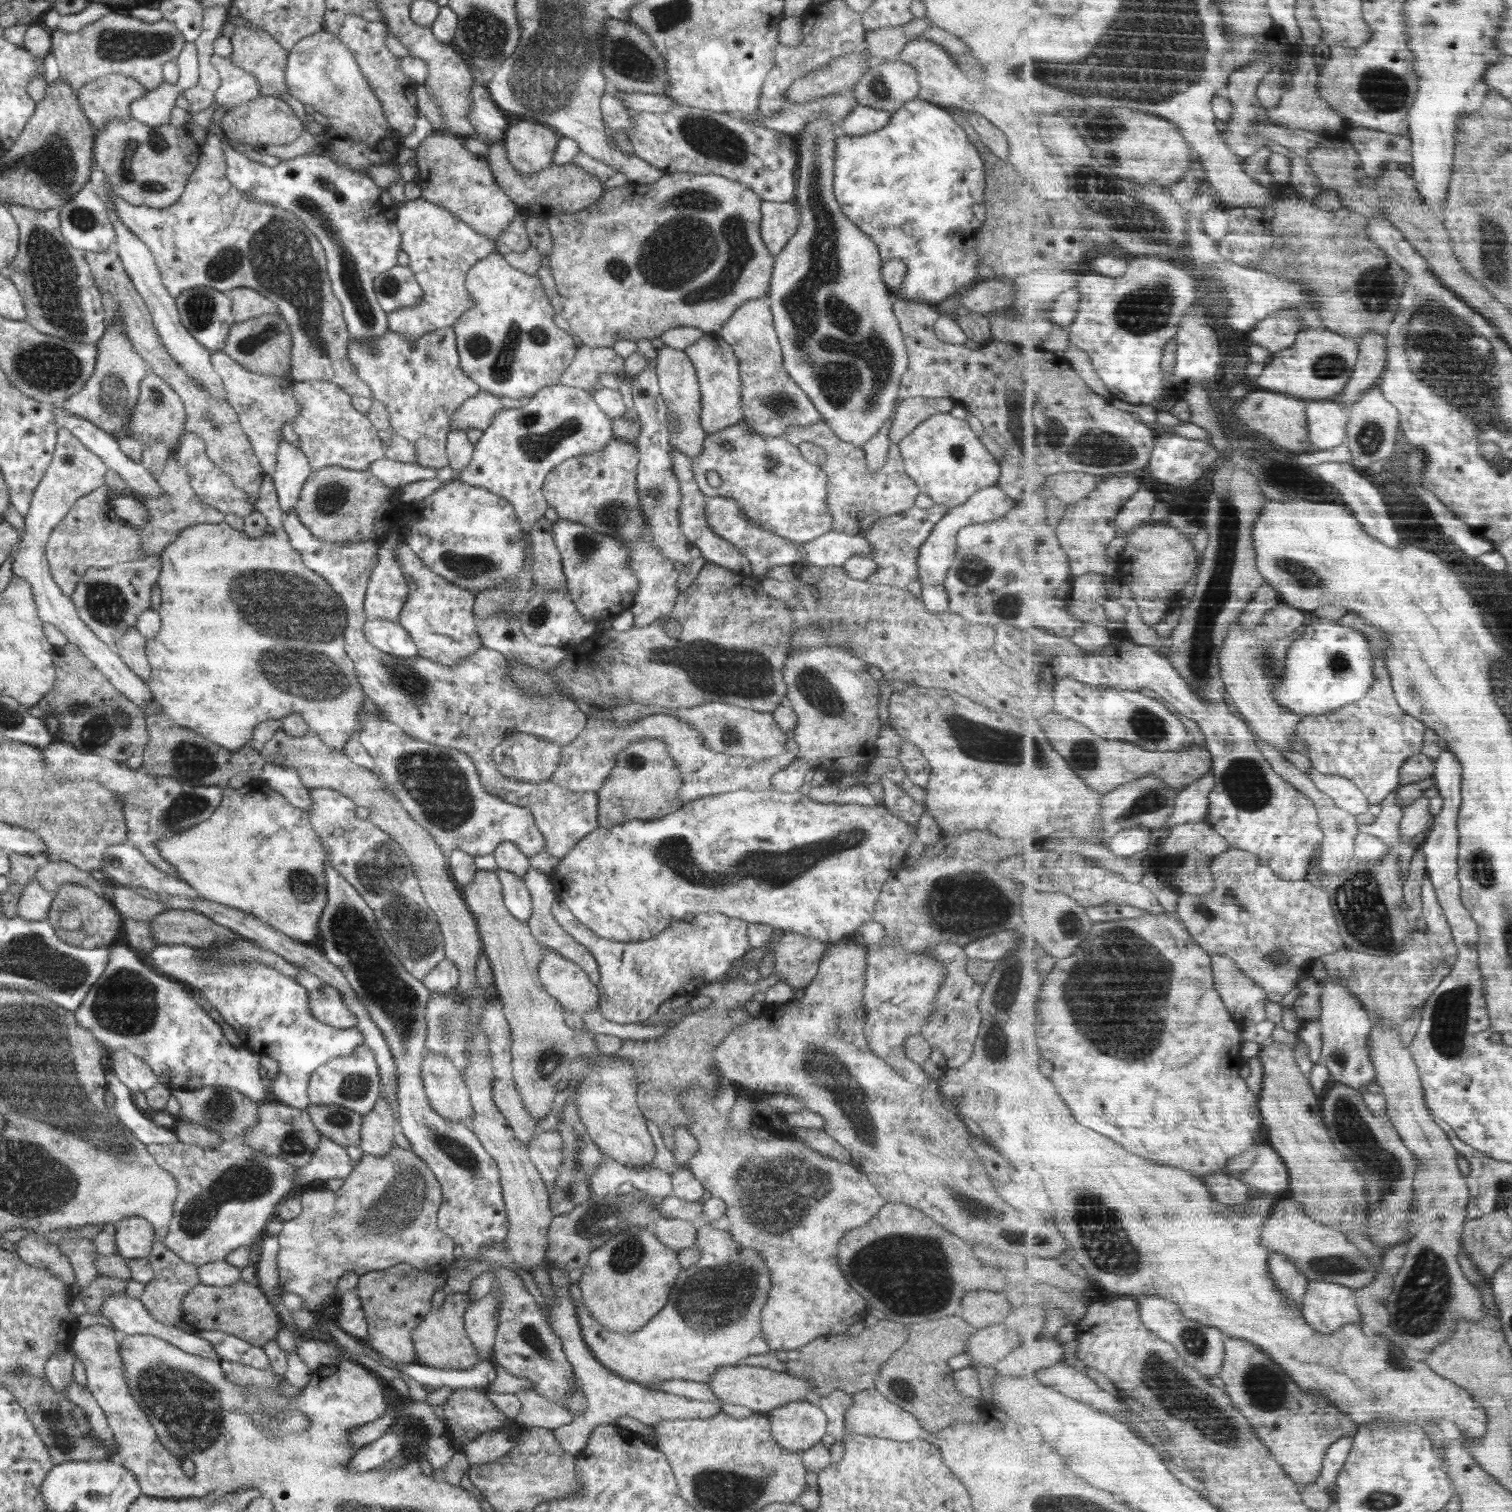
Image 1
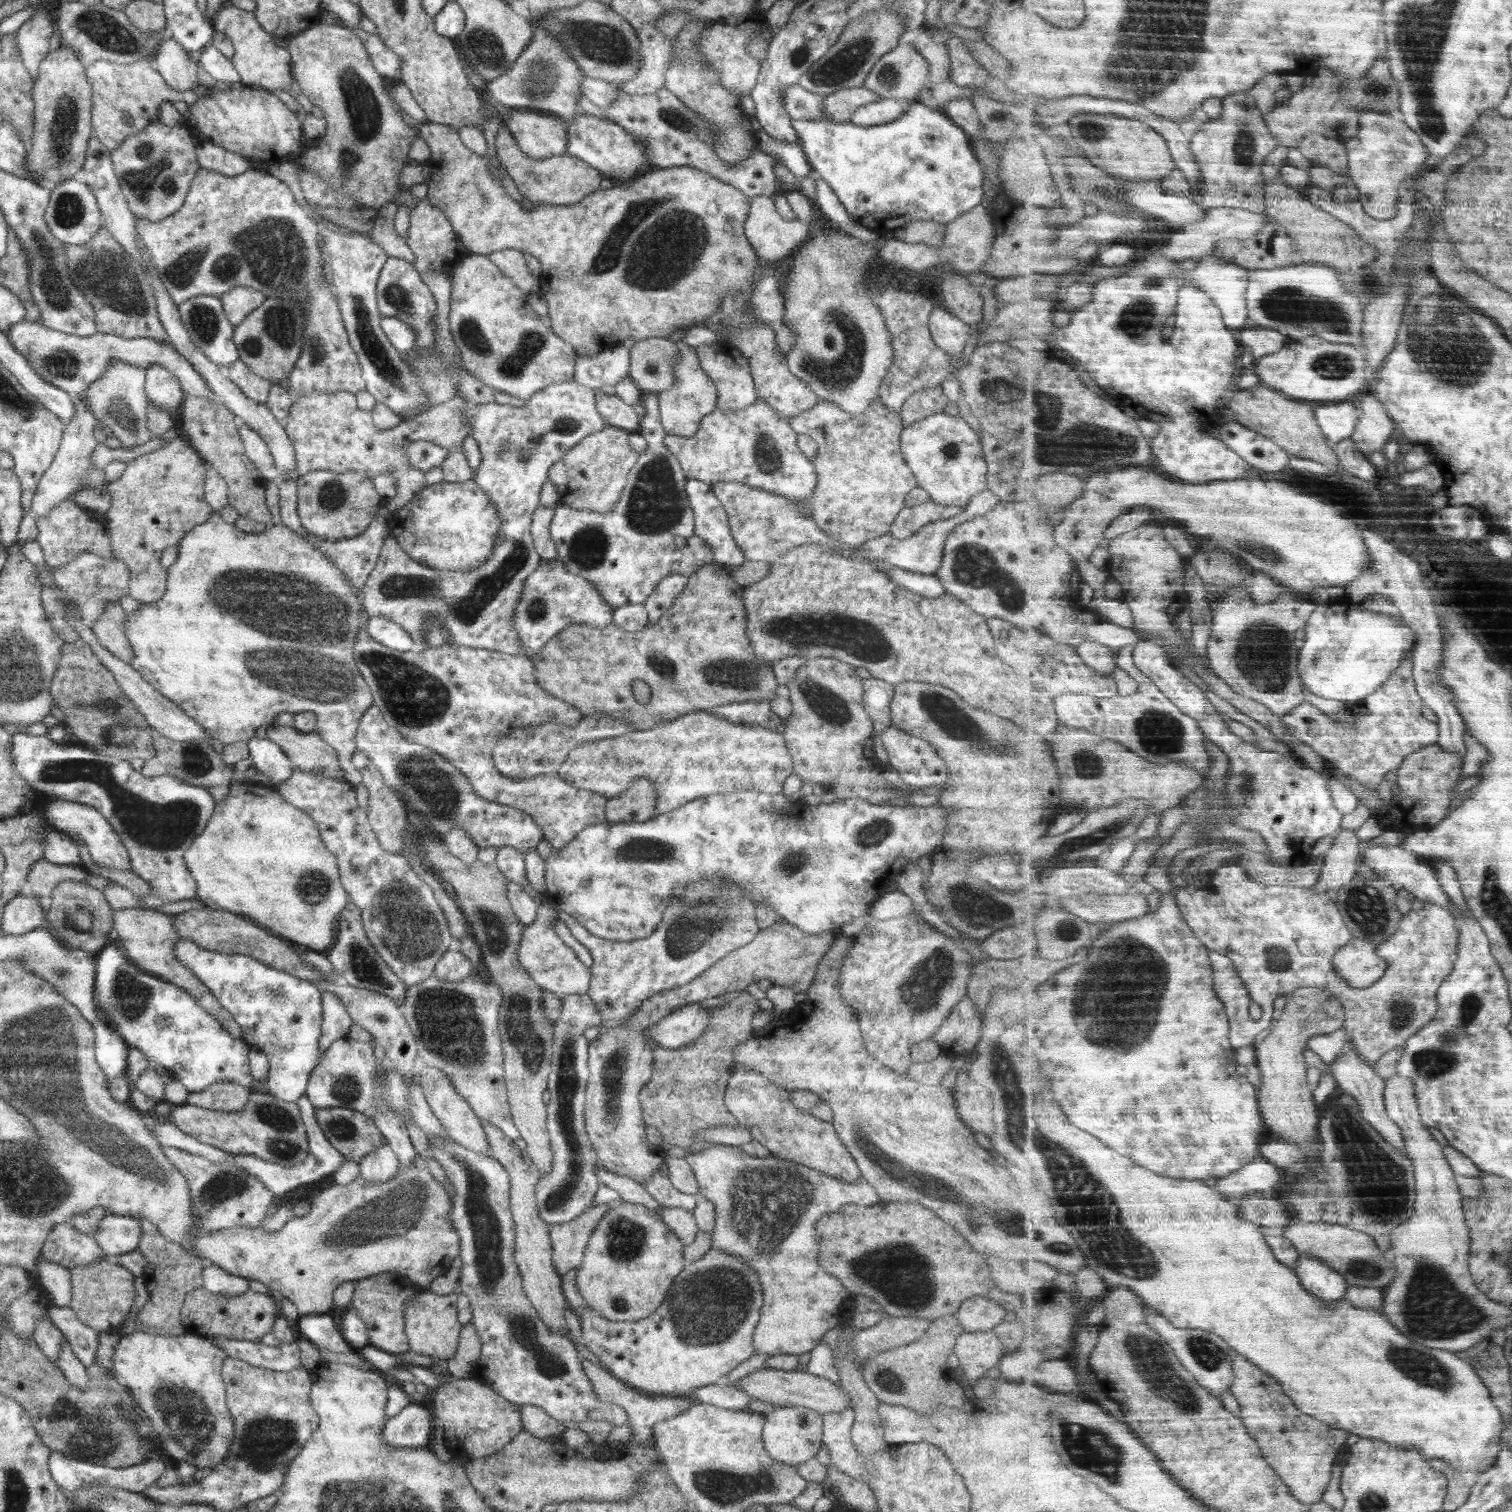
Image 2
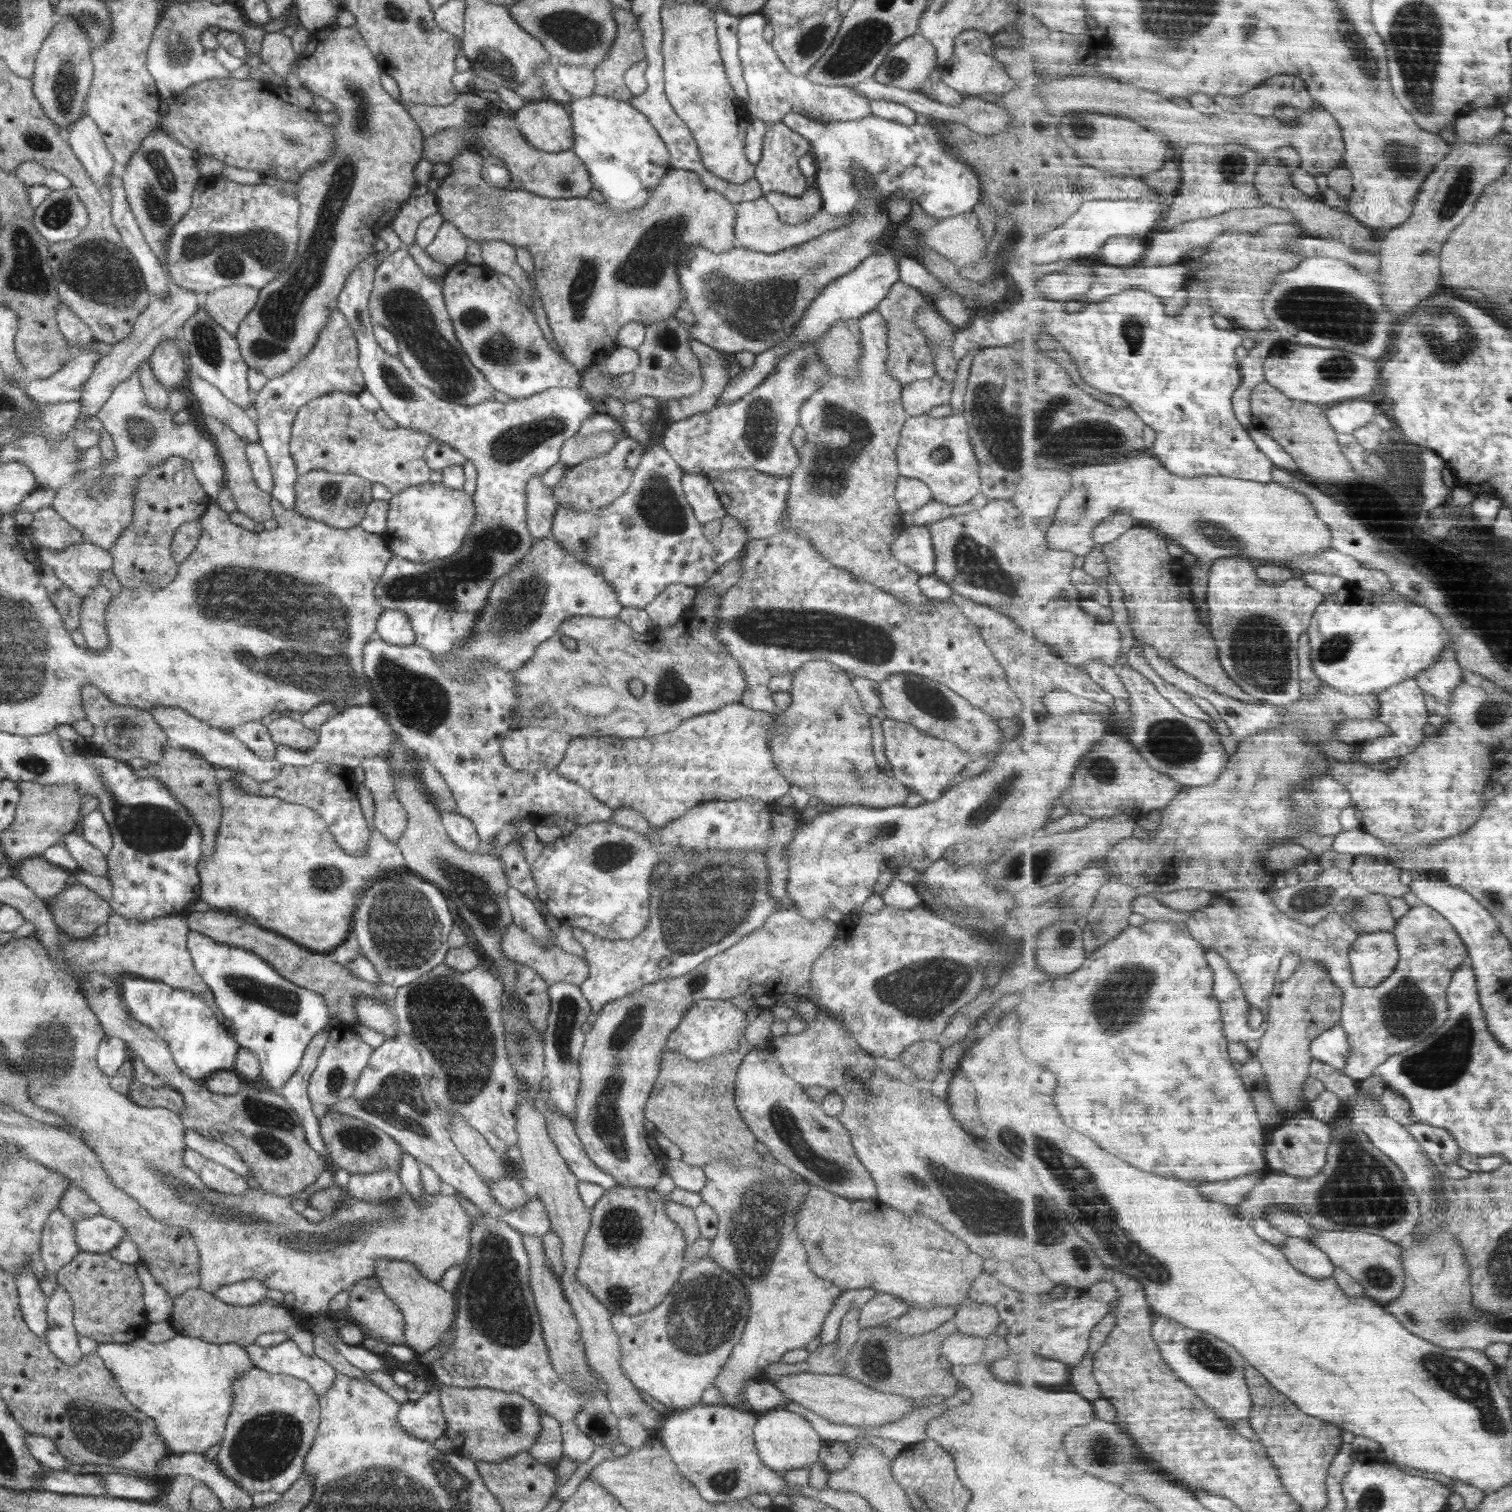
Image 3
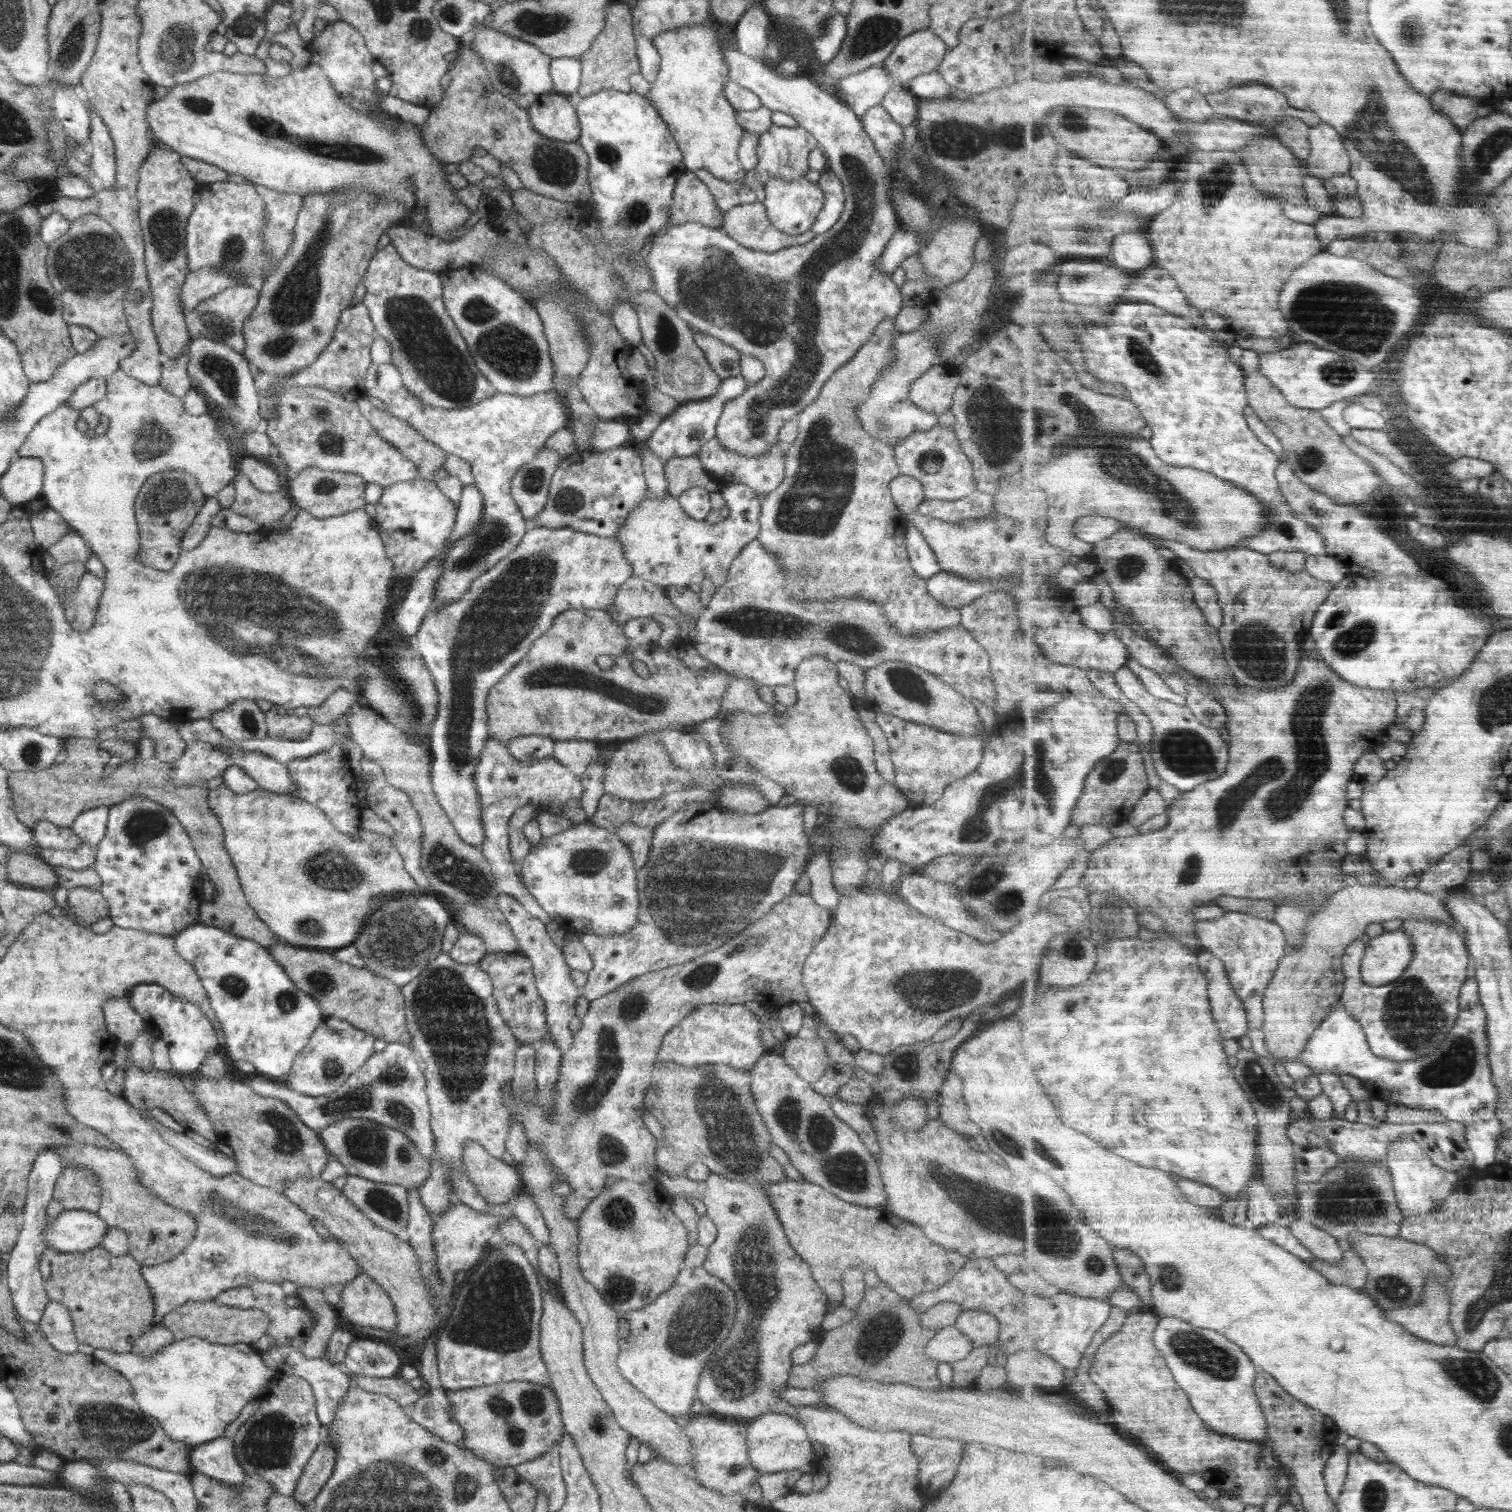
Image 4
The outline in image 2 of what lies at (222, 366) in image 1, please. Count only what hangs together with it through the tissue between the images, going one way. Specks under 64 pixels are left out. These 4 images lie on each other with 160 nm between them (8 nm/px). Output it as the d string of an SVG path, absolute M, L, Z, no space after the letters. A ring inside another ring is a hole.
M238 360L232 363L228 371L229 379L238 385L238 388L252 400L257 403L265 404L268 400L268 390L272 382L254 374L242 361ZM241 424L239 435L241 436L246 456L256 465L257 471L266 482L278 480L281 472L275 466L275 462L267 444L261 440L261 436L249 426Z

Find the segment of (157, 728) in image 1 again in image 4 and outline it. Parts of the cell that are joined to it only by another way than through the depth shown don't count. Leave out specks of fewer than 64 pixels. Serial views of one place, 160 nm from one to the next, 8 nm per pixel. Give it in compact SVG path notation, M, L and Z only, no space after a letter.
M70 738L62 741L62 748L66 750L68 757L62 764L52 764L48 769L38 772L10 771L7 773L7 783L14 801L15 815L22 824L32 830L38 821L46 820L58 827L70 828L75 818L85 810L98 808L99 806L111 806L122 802L130 797L144 797L153 800L155 803L166 807L180 822L186 830L196 854L200 859L204 872L215 884L217 894L212 901L204 901L199 909L199 920L201 924L221 928L226 932L238 935L239 937L253 940L268 948L271 944L280 943L279 938L272 932L256 914L256 911L247 903L242 885L239 883L237 870L234 868L230 855L225 847L225 836L218 817L211 811L207 803L209 793L207 780L198 779L191 785L185 787L176 786L171 779L172 764L158 761L155 757L149 760L134 759L129 762L122 762L118 768L108 777L104 775L104 769L108 763L109 755L104 748L100 748L94 739Z

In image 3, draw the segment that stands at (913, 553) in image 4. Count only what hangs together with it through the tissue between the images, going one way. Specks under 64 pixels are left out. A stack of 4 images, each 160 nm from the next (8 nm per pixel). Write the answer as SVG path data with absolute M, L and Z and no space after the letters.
M908 525L891 544L891 553L919 575L935 572L934 545L928 526Z

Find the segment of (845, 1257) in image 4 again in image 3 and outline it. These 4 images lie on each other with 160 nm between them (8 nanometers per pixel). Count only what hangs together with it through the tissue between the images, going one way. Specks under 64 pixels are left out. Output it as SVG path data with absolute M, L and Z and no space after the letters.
M811 1185L808 1192L806 1192L806 1199L804 1204L798 1212L798 1220L796 1220L796 1236L800 1238L800 1244L806 1251L807 1261L809 1267L812 1268L812 1272L824 1280L830 1280L832 1284L836 1284L836 1287L841 1291L848 1289L858 1288L873 1288L877 1293L885 1292L886 1294L892 1294L896 1298L901 1298L906 1301L910 1307L916 1309L930 1310L935 1307L954 1307L960 1308L963 1304L968 1302L968 1290L970 1290L971 1284L981 1275L981 1272L987 1268L986 1264L989 1264L987 1260L983 1259L979 1254L970 1251L960 1240L956 1240L954 1236L950 1235L950 1232L944 1232L941 1226L934 1224L934 1220L926 1218L926 1216L906 1216L902 1212L898 1212L894 1208L883 1204L878 1199L876 1200L848 1200L842 1198L842 1196L836 1196L833 1192L826 1191L824 1188L820 1188L816 1185Z

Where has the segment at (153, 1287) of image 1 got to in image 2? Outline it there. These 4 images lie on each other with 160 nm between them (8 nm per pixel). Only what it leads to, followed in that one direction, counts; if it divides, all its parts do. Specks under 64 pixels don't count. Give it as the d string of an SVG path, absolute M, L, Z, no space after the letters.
M138 1220L141 1222L141 1228L140 1245L137 1250L143 1254L149 1267L142 1274L145 1278L149 1298L138 1313L135 1330L166 1336L185 1334L187 1330L178 1320L182 1305L188 1292L203 1287L201 1272L206 1263L200 1256L188 1253L180 1243L164 1239L158 1228L149 1220Z

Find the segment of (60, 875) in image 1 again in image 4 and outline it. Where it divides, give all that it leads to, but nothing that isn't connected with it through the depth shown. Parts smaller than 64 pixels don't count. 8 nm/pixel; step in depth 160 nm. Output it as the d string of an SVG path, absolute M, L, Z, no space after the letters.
M9 851L7 875L13 883L28 889L55 890L58 886L52 865L22 851Z

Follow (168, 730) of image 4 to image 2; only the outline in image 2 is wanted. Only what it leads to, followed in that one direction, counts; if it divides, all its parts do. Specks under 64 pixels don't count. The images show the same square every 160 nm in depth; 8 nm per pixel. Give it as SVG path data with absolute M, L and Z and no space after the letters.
M81 638L74 642L66 642L61 646L61 657L58 672L53 674L50 683L50 694L64 712L65 726L69 735L76 735L80 742L89 744L88 748L94 748L95 753L115 757L132 762L133 759L148 761L154 758L156 752L153 745L154 728L146 723L144 716L136 709L136 706L122 693L116 683L114 675L101 663L101 660L92 652L91 647Z

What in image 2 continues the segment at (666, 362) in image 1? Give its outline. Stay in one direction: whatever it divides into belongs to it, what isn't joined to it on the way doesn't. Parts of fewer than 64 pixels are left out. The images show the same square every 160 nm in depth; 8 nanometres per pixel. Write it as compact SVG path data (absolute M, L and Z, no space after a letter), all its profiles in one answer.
M679 340L676 343L682 357L676 366L674 384L668 389L660 391L657 395L660 422L665 429L665 434L674 434L690 438L698 430L699 422L710 414L717 406L717 390L709 376L702 370L696 348Z

